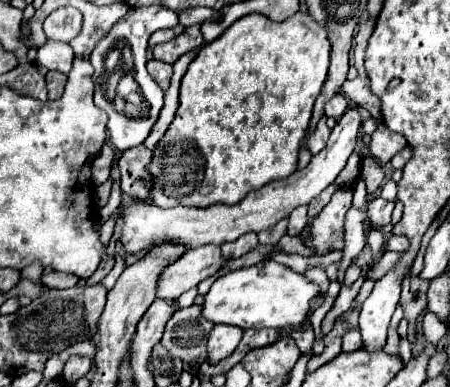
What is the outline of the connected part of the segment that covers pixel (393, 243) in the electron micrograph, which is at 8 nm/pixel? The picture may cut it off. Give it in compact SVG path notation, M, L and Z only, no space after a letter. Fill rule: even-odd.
M391 236L387 242L385 242L385 248L387 250L393 250L393 252L405 252L409 246L409 240L403 238L403 236Z

